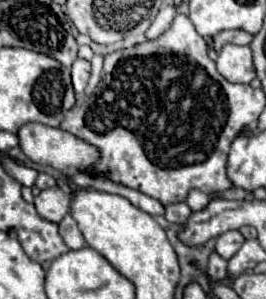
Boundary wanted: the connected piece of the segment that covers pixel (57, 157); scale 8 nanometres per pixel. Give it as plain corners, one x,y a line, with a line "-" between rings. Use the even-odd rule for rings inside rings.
26,123
18,131
18,139
20,139
22,153
28,159
32,159
36,165
54,167
56,171
60,171
64,175
74,175
74,173
86,171
98,159
98,151
92,145
88,145
88,143
80,141
78,137
74,137
62,129
56,129
56,127
48,127
48,125
40,125
40,123

